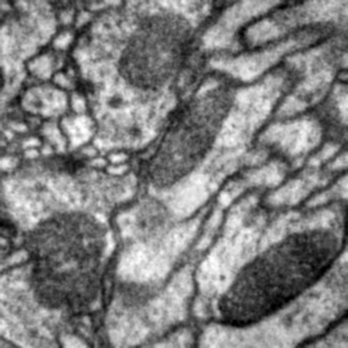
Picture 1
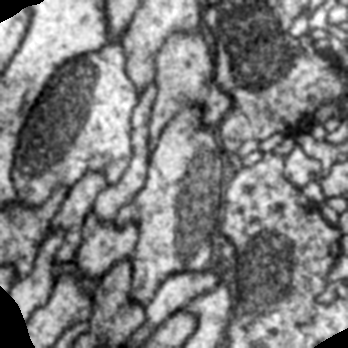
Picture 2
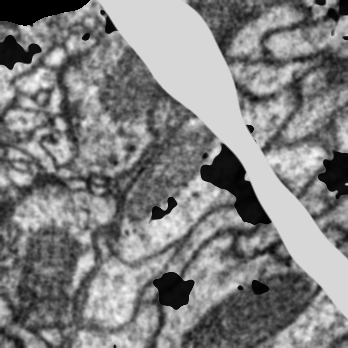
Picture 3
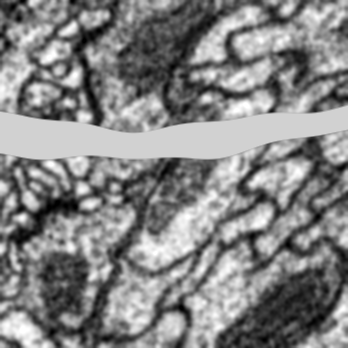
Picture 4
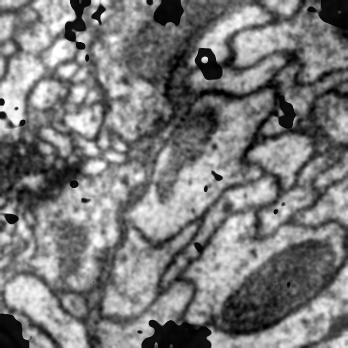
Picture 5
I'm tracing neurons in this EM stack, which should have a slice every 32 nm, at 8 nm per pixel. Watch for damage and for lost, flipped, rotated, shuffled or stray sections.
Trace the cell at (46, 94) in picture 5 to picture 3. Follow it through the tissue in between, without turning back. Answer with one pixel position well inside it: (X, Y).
(17, 120)

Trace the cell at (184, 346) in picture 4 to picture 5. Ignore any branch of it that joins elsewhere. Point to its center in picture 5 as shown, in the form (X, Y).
(243, 282)

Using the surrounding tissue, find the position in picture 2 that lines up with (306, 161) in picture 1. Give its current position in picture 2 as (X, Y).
(81, 234)

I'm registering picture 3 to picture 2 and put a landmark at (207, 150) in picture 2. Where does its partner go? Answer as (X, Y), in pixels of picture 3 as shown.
(134, 212)

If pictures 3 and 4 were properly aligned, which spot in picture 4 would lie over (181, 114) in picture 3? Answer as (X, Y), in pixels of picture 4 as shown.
(198, 83)

